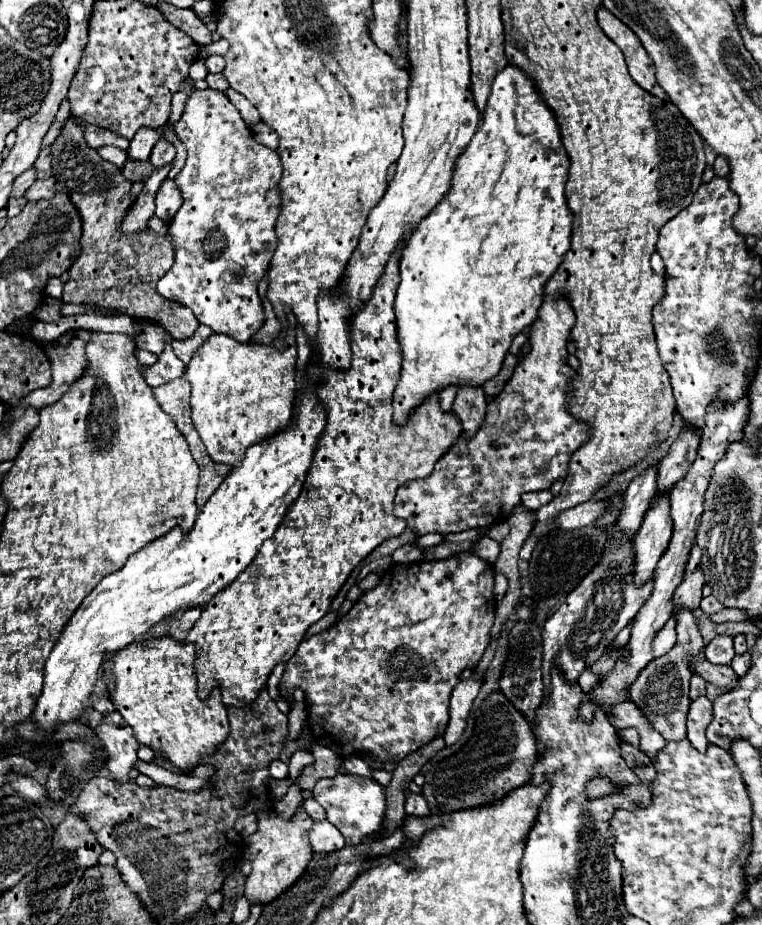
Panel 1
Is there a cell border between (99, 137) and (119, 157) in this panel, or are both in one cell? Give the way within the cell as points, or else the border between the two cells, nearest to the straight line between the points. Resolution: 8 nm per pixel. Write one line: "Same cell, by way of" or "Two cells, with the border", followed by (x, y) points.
Two cells, with the border (98, 151), (98, 148), (103, 148), (104, 146), (109, 145), (117, 146), (118, 148), (127, 151)

